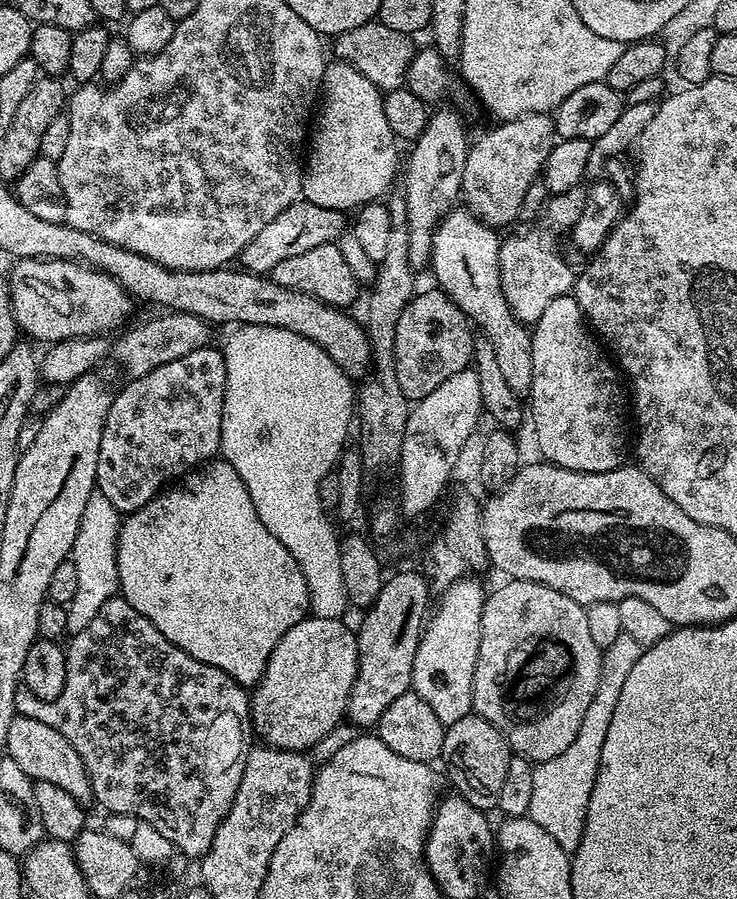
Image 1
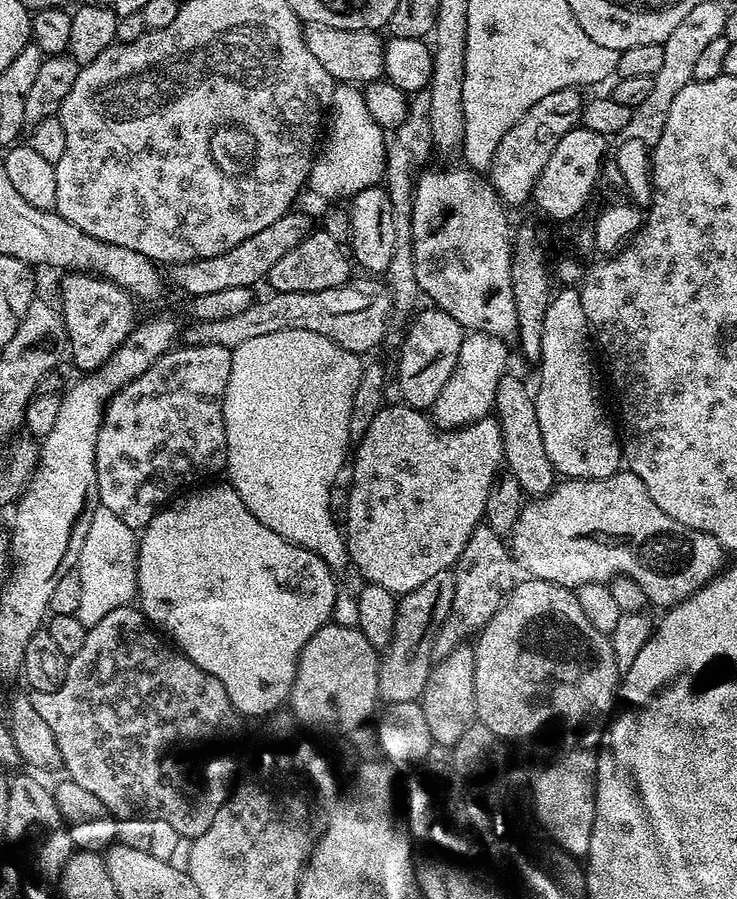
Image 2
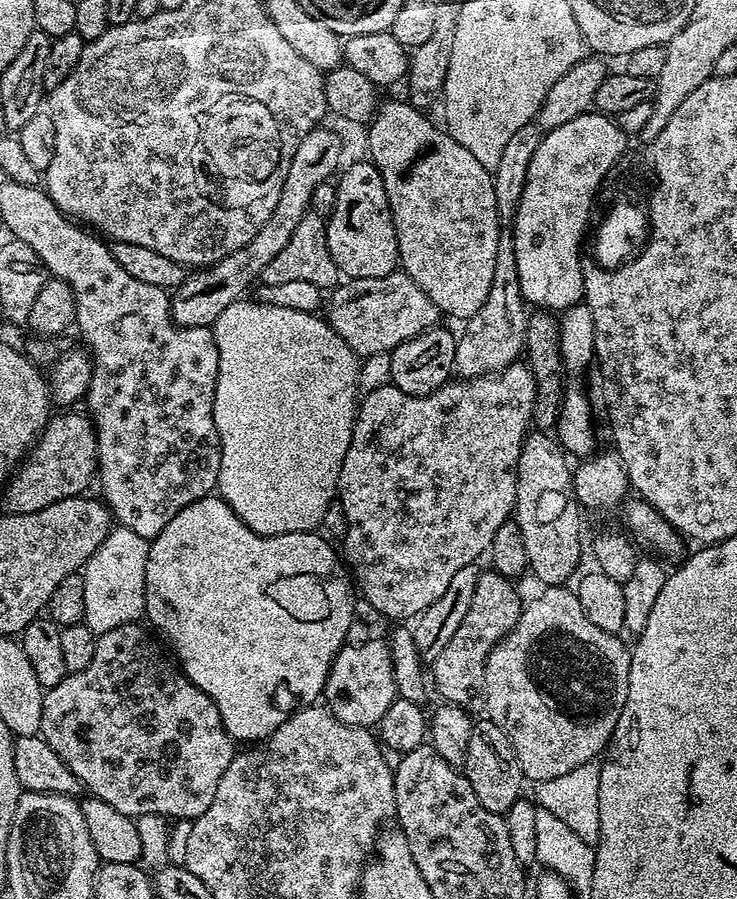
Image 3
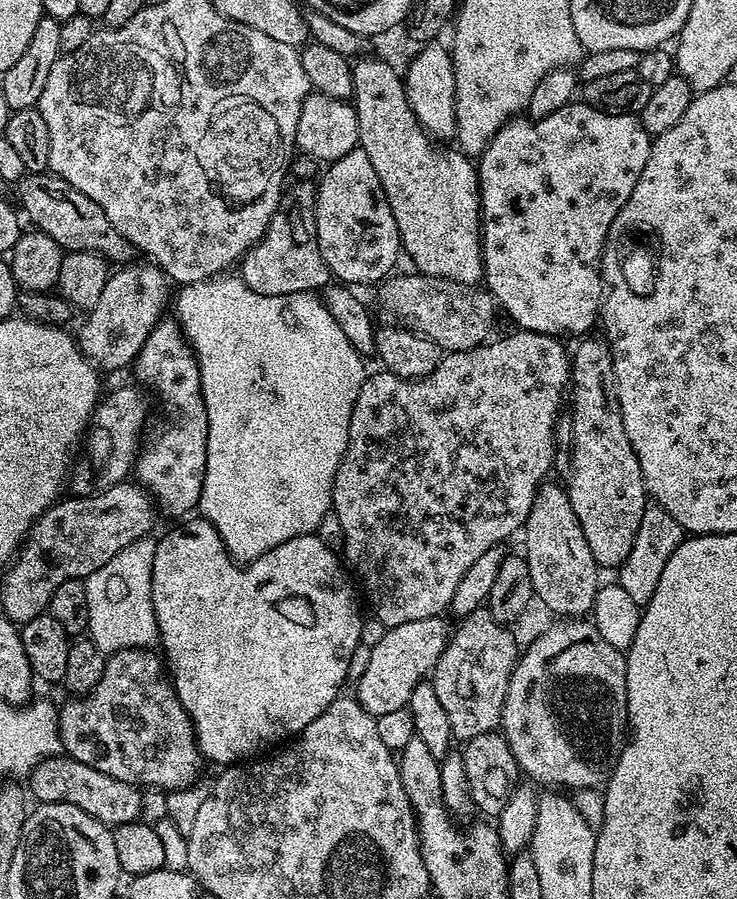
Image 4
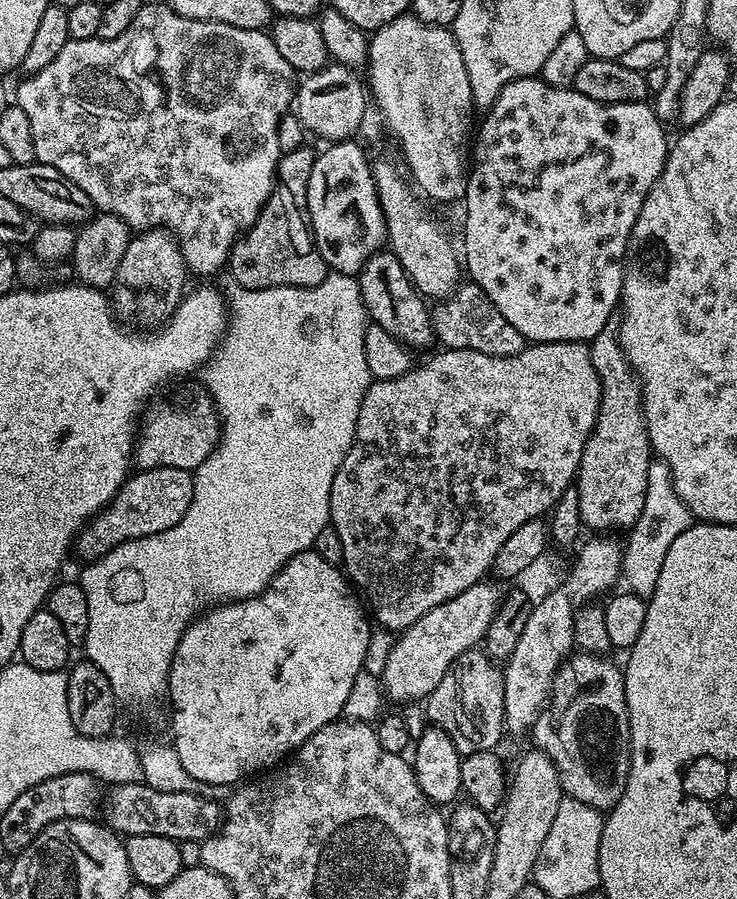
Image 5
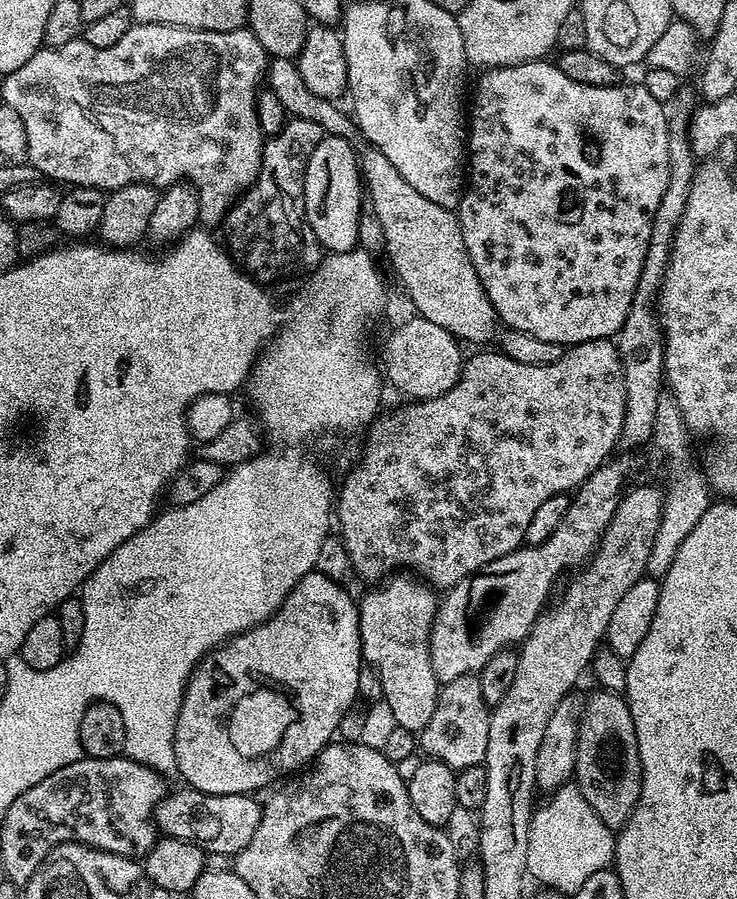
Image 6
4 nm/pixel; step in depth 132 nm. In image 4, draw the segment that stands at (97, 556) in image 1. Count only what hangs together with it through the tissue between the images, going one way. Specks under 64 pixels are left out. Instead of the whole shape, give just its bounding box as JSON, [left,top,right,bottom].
[84,540,158,654]

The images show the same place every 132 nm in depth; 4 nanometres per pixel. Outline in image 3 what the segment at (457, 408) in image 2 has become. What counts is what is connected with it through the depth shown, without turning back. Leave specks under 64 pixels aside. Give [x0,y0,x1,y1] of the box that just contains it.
[454,122,542,378]

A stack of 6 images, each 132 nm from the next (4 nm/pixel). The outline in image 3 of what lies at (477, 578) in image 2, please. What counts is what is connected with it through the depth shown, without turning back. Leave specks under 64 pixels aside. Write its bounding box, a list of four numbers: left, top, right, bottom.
[430,570,522,710]

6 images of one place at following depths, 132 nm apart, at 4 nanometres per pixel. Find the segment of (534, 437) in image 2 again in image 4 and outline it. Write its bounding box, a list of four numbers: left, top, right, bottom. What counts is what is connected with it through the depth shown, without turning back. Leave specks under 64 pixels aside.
[522,483,602,618]

